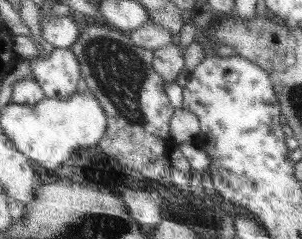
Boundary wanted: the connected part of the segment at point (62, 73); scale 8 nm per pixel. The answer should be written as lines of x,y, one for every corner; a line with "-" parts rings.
54,48
50,57
33,58
31,69
51,99
71,99
83,78
80,59
71,48

